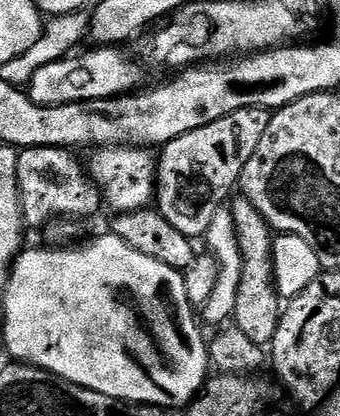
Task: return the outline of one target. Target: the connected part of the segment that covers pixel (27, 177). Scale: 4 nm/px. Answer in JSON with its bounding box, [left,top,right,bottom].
[18,148,104,230]

